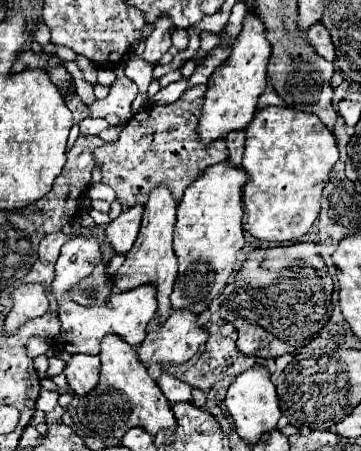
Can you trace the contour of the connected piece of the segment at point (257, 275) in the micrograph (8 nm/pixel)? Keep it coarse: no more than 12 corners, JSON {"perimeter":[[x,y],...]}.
{"perimeter":[[313,242],[253,250],[221,290],[237,350],[297,352],[341,314]]}

